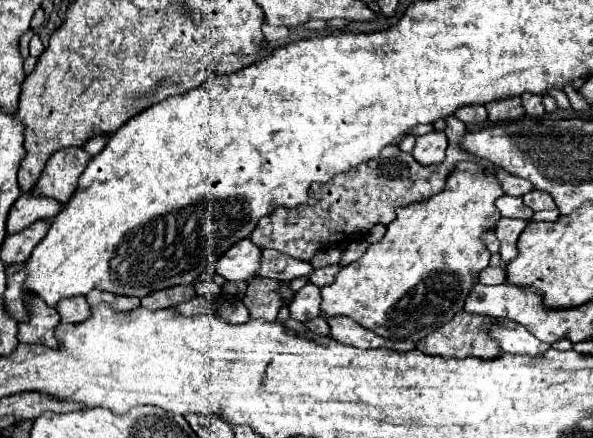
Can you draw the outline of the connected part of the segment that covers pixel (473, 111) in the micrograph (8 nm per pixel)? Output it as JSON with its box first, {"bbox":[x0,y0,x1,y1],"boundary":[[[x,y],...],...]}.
{"bbox":[455,106,487,126],"boundary":[[[463,106],[461,110],[457,110],[455,116],[461,122],[469,124],[469,126],[477,126],[477,124],[485,124],[487,122],[487,110],[485,110],[485,106]]]}

